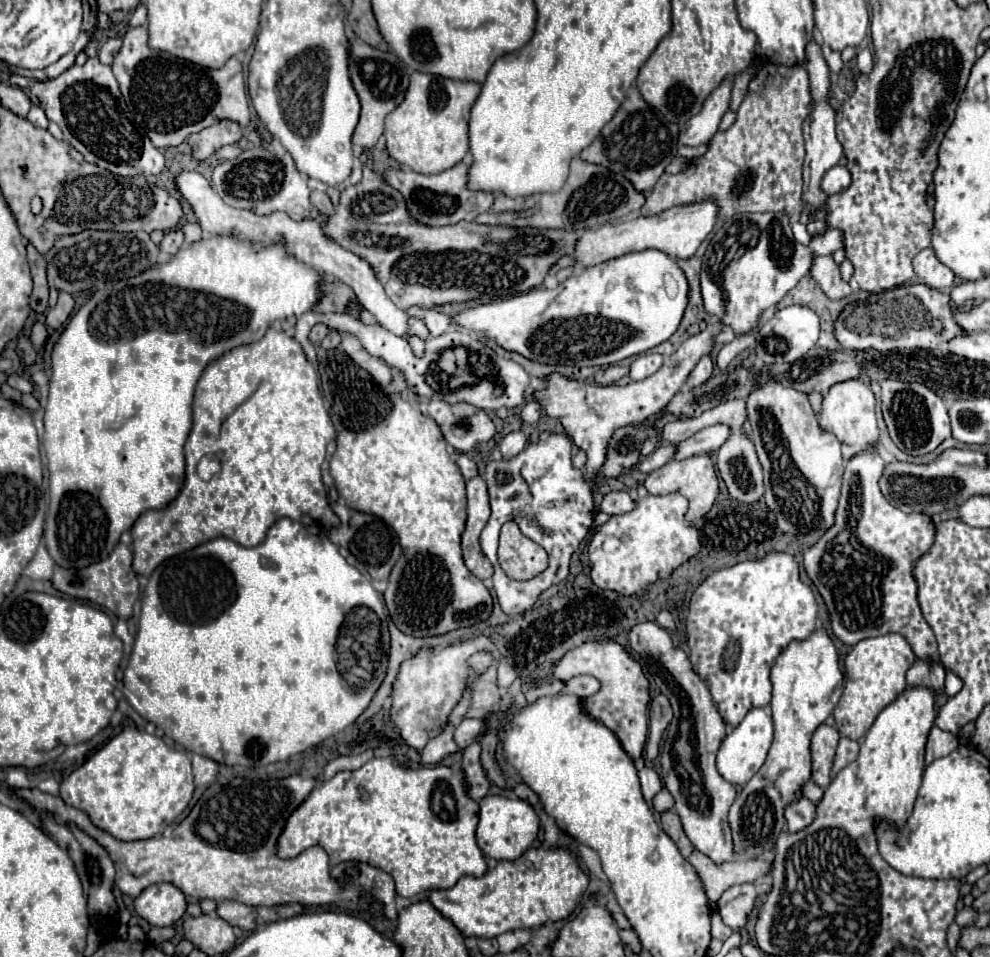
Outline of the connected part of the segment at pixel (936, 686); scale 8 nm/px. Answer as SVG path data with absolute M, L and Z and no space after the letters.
M918 659L906 673L906 683L908 687L926 687L932 689L936 695L940 695L944 691L944 675L946 671L940 663Z

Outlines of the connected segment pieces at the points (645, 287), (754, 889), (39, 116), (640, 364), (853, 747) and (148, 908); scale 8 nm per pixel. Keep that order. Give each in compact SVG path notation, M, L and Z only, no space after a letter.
M646 249L640 253L628 253L624 257L588 267L584 273L572 275L570 279L560 283L560 287L556 289L532 289L528 293L520 293L510 299L464 309L450 317L452 323L476 333L484 333L486 339L496 341L502 349L520 353L522 357L536 363L602 367L644 353L670 339L670 335L678 329L682 321L686 303L688 303L688 281L682 269L676 265L676 259L664 255L662 251Z
M768 883L732 885L718 899L718 913L722 915L722 921L732 929L742 929L746 925L746 917L750 915L752 907L754 907L754 901L760 895L768 893L768 889L770 889Z
M32 107L26 119L28 119L32 125L36 125L36 127L42 127L42 129L48 127L48 119L46 119L46 115L44 115L44 111L42 111L40 107Z
M640 355L634 359L634 363L630 365L630 379L632 381L640 381L640 379L646 379L650 375L654 375L658 369L662 367L662 355Z
M840 737L838 749L836 749L836 759L834 759L834 767L832 767L832 777L836 777L836 773L840 769L844 769L848 763L852 763L858 757L858 743L848 739L848 737Z
M156 883L134 899L136 913L154 927L174 925L186 911L186 899L172 883Z

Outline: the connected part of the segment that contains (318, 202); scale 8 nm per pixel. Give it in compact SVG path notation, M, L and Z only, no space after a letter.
M312 191L312 193L310 193L310 203L312 203L322 215L332 217L332 213L334 213L334 205L332 205L330 197L326 195L326 191Z

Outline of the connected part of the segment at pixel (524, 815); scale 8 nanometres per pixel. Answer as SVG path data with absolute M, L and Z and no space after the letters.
M488 795L480 799L480 823L476 829L478 847L490 859L518 859L538 835L538 815L522 799L506 799L500 795Z

